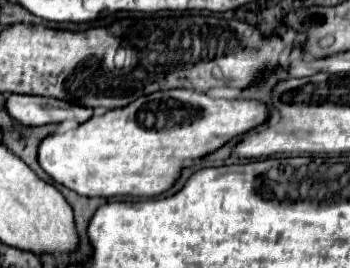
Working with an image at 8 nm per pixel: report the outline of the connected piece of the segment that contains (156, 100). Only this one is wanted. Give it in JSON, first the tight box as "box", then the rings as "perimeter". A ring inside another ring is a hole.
{"box":[40,89,270,197],"perimeter":[[[170,89],[160,91],[148,97],[140,97],[138,101],[122,107],[106,111],[104,115],[94,115],[78,129],[70,129],[64,133],[54,133],[46,137],[40,145],[40,165],[42,169],[56,181],[66,185],[84,197],[116,197],[116,195],[132,195],[132,197],[156,197],[166,193],[178,181],[186,161],[202,159],[230,139],[256,129],[258,125],[270,119],[270,109],[262,101],[254,99],[214,99],[206,93],[198,93],[192,89]]]}

